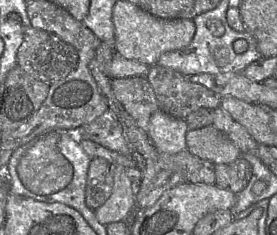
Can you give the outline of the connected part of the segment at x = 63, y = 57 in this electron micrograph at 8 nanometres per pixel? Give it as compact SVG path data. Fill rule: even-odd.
M31 26L18 49L17 64L33 78L51 85L77 67L78 54L57 35Z

